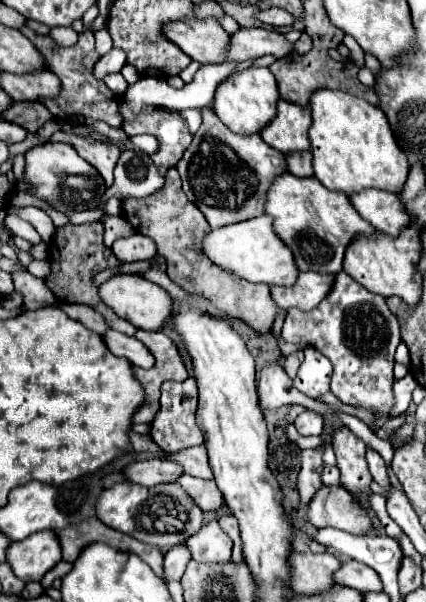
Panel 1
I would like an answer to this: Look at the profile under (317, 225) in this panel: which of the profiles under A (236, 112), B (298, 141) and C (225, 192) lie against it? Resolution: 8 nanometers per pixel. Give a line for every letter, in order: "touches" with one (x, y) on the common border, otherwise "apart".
A: apart
B: apart
C: touches (269, 188)

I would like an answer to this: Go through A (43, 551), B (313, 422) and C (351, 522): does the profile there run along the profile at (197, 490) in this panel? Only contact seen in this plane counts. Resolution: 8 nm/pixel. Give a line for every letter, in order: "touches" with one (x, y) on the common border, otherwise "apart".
A: apart
B: apart
C: apart

